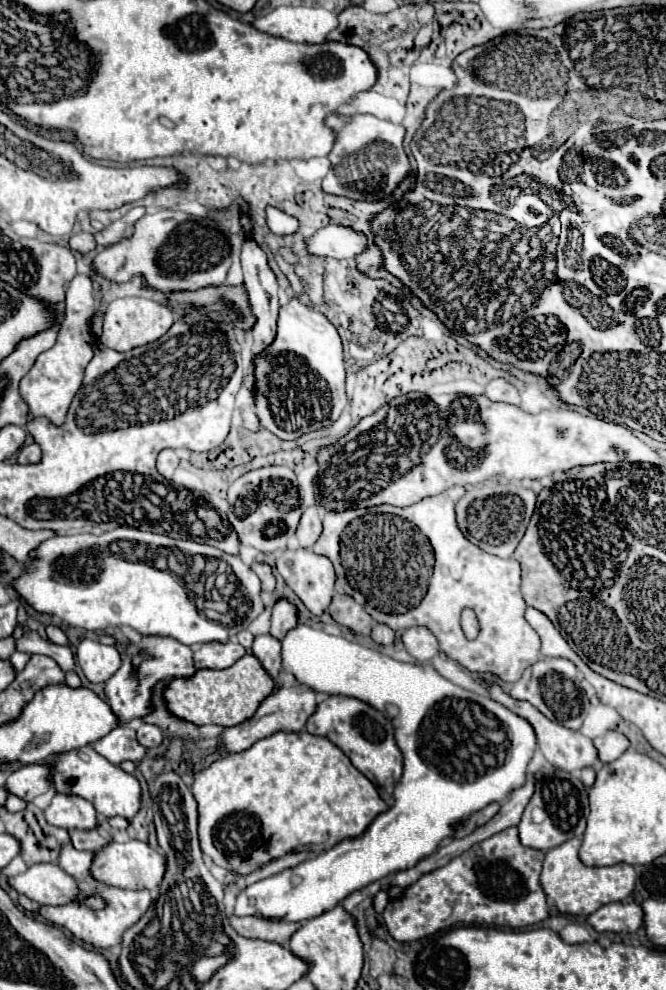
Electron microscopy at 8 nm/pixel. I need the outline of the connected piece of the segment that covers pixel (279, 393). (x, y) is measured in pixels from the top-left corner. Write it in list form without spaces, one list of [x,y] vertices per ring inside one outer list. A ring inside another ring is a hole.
[[[296,298],[280,308],[276,340],[266,352],[256,356],[254,404],[262,426],[280,440],[298,440],[300,434],[320,430],[340,418],[346,408],[342,342],[324,314]]]

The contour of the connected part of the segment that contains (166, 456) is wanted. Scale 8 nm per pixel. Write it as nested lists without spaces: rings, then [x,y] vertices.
[[[162,450],[162,452],[158,454],[158,472],[160,472],[166,480],[170,480],[176,468],[178,468],[178,456],[176,456],[176,452],[174,452],[174,450]]]

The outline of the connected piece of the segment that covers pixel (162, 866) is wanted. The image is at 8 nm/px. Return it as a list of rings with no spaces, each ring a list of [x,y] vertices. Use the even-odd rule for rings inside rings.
[[[138,840],[112,842],[112,844],[104,846],[102,850],[96,852],[96,858],[92,864],[94,878],[108,884],[108,886],[130,888],[130,890],[148,888],[154,894],[160,890],[160,882],[164,878],[164,872],[166,872],[166,856],[162,856],[160,850],[150,848],[148,842],[138,842]]]

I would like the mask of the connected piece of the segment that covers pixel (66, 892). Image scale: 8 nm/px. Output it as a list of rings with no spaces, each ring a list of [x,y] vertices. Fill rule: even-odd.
[[[40,862],[32,864],[26,872],[8,876],[8,884],[38,904],[60,906],[68,904],[78,896],[78,886],[58,864]]]

